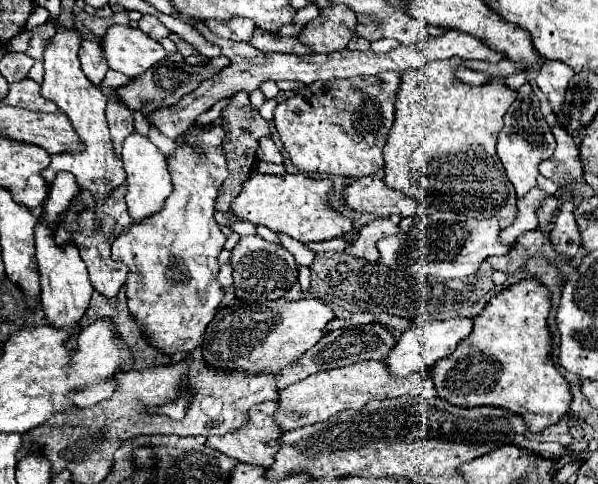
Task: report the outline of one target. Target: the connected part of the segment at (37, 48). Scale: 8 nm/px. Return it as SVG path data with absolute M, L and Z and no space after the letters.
M44 25L32 29L32 41L30 41L30 49L28 49L26 53L28 53L34 61L42 61L42 53L44 53L44 49L46 49L46 41L42 41L42 35L40 35L44 29L46 29Z

